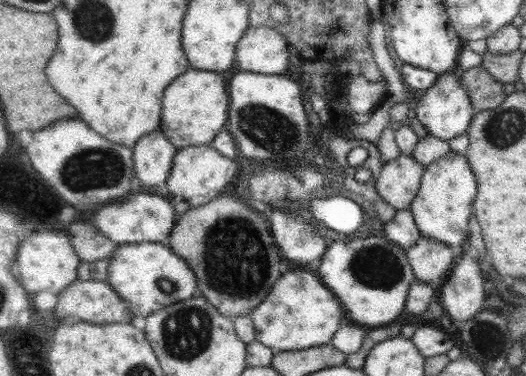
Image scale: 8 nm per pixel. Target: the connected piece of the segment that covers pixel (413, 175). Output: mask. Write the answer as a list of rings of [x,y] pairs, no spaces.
[[[400,154],[380,170],[376,192],[397,211],[410,208],[418,194],[425,168],[411,154]]]

